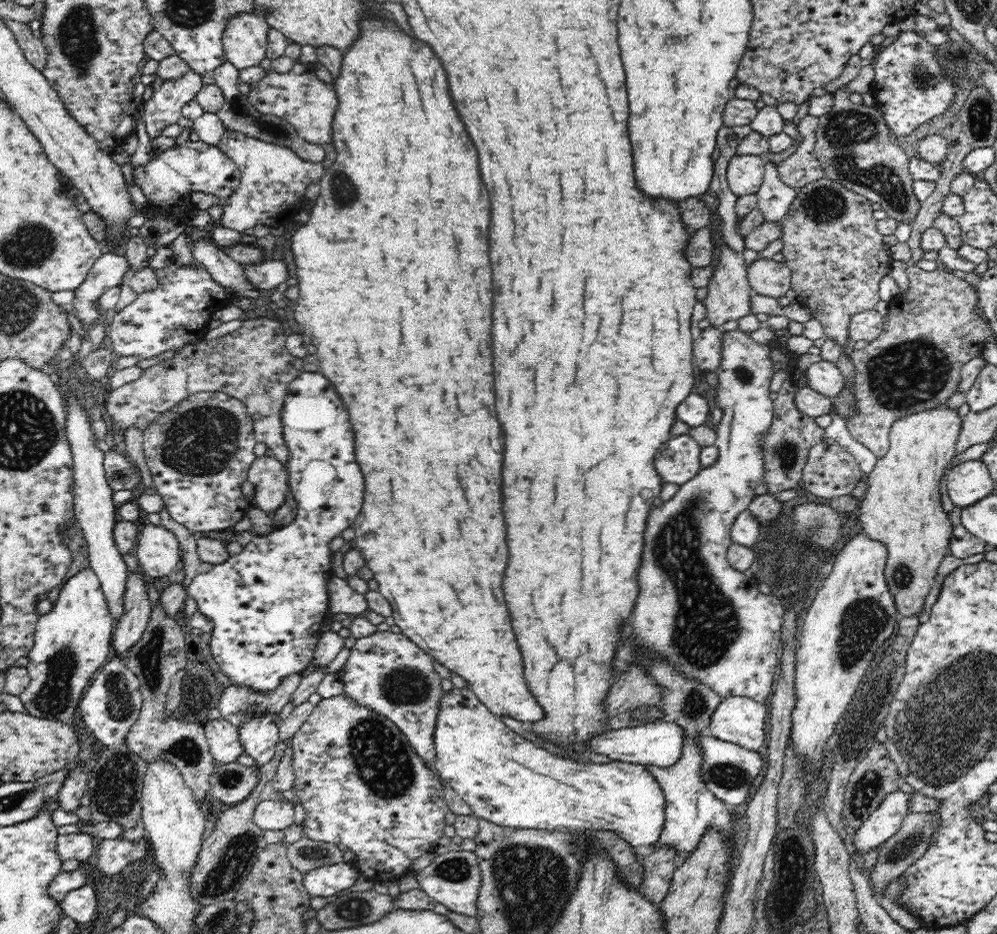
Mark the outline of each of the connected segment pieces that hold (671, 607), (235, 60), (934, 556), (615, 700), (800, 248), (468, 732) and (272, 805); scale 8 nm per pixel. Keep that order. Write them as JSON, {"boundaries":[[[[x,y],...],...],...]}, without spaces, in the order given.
{"boundaries":[[[[736,329],[730,332],[724,332],[721,346],[721,360],[715,372],[718,375],[718,383],[714,387],[714,397],[718,408],[722,410],[722,418],[716,425],[716,440],[715,448],[718,450],[718,458],[714,464],[702,467],[694,478],[688,482],[681,484],[678,492],[670,498],[663,501],[660,506],[652,506],[648,510],[646,516],[646,530],[644,530],[644,548],[642,548],[642,564],[636,572],[638,579],[638,596],[636,596],[635,607],[628,618],[628,623],[631,625],[635,644],[640,649],[646,649],[648,653],[662,654],[672,665],[676,665],[676,669],[680,673],[684,673],[686,677],[696,679],[708,687],[713,688],[724,699],[728,697],[752,697],[752,700],[757,700],[764,703],[766,698],[770,696],[775,687],[776,676],[778,675],[778,650],[780,650],[781,628],[785,618],[784,606],[782,602],[774,595],[766,595],[750,588],[750,582],[746,574],[732,568],[727,561],[727,550],[733,540],[731,539],[730,526],[736,517],[745,510],[749,510],[749,504],[757,495],[756,487],[763,482],[765,474],[765,457],[762,451],[762,442],[765,439],[766,433],[769,431],[773,423],[773,400],[770,398],[770,381],[775,370],[773,369],[773,360],[771,359],[770,345],[763,345],[756,342],[751,335],[746,331]]],[[[258,6],[251,13],[234,17],[222,39],[227,61],[238,70],[258,66],[266,56],[270,29]]],[[[942,406],[932,410],[905,416],[892,426],[889,436],[890,447],[884,456],[877,459],[872,472],[866,475],[868,489],[860,499],[860,522],[866,536],[886,547],[886,566],[884,580],[890,595],[894,597],[896,611],[903,617],[919,616],[923,612],[926,596],[936,584],[938,567],[949,552],[950,539],[953,538],[952,521],[944,511],[940,499],[940,478],[957,454],[955,451],[962,417],[955,410]]],[[[632,666],[622,678],[617,678],[604,696],[602,706],[607,718],[639,706],[654,706],[662,700],[660,687],[643,674],[637,666]]],[[[826,178],[798,188],[796,192],[796,200],[781,222],[784,227],[781,238],[784,243],[781,250],[783,263],[791,270],[791,288],[797,292],[796,302],[806,307],[812,318],[822,324],[825,338],[835,340],[842,347],[849,336],[850,318],[860,312],[873,310],[881,300],[878,284],[889,274],[893,260],[889,255],[890,242],[877,230],[871,203],[864,196],[842,187],[842,184]]],[[[468,688],[452,690],[440,703],[434,732],[436,749],[431,767],[444,785],[452,788],[470,805],[478,819],[498,826],[541,831],[612,831],[634,848],[658,842],[665,808],[662,789],[640,764],[612,760],[607,763],[580,762],[550,753],[524,739],[495,718]]],[[[272,797],[260,802],[253,821],[263,830],[284,830],[294,824],[294,805],[283,798]]]]}

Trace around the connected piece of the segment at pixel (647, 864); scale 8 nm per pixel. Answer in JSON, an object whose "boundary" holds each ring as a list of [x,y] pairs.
{"boundary":[[[670,847],[650,852],[642,860],[644,878],[638,887],[638,893],[642,893],[642,897],[658,905],[668,892],[674,871],[679,865],[676,851]]]}

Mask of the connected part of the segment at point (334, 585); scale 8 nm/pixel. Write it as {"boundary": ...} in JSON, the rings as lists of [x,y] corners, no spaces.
{"boundary":[[[331,576],[327,584],[329,610],[331,614],[358,615],[366,612],[367,604],[363,594],[356,592],[346,579]]]}

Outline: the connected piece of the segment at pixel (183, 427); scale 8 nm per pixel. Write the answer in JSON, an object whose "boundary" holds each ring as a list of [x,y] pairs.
{"boundary":[[[199,392],[162,413],[143,430],[144,456],[152,474],[154,491],[162,496],[172,519],[193,535],[222,532],[240,522],[251,509],[241,486],[248,481],[248,471],[257,459],[254,455],[257,440],[252,424],[244,403],[222,392]]]}

